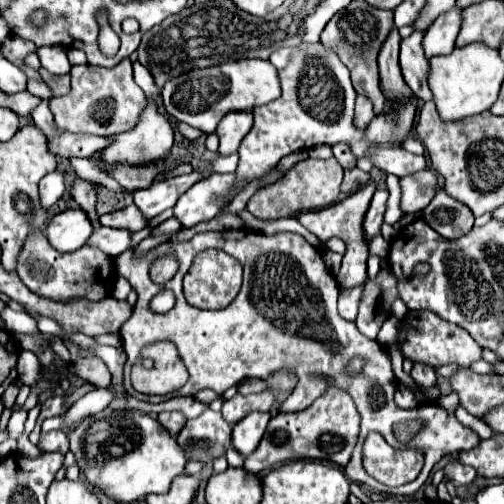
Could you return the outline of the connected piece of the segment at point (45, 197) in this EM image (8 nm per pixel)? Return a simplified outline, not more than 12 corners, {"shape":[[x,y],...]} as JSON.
{"shape":[[48,173],[40,181],[40,205],[52,207],[64,195],[64,175]]}

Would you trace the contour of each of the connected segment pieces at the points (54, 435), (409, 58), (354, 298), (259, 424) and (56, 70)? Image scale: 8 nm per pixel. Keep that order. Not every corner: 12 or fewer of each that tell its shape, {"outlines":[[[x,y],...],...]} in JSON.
{"outlines":[[[62,431],[40,437],[40,451],[68,451],[68,437]],[[422,33],[400,45],[400,69],[412,93],[430,101]],[[362,287],[342,289],[338,313],[356,319]],[[250,413],[232,431],[232,447],[248,457],[258,447],[268,413]],[[40,47],[42,67],[52,75],[68,73],[62,47]]]}

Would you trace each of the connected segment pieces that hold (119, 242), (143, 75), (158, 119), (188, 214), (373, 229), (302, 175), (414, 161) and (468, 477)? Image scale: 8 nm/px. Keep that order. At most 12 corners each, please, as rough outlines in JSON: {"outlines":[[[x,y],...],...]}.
{"outlines":[[[98,227],[90,247],[110,257],[124,253],[130,235],[124,229]],[[138,61],[133,63],[136,84],[148,99],[158,95],[152,75]],[[154,103],[138,125],[102,151],[106,161],[144,165],[166,157],[170,121]],[[210,175],[192,185],[174,205],[182,227],[220,213],[236,175]],[[386,189],[374,193],[364,219],[368,239],[380,233],[384,221]],[[304,159],[256,191],[258,219],[296,217],[338,201],[344,169]],[[402,145],[376,149],[376,167],[396,177],[426,169],[426,157]],[[456,459],[444,465],[444,477],[460,487],[470,485],[476,471]]]}

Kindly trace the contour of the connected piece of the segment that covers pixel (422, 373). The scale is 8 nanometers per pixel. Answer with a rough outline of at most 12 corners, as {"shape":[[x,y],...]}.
{"shape":[[414,363],[412,379],[422,387],[436,383],[432,365]]}

